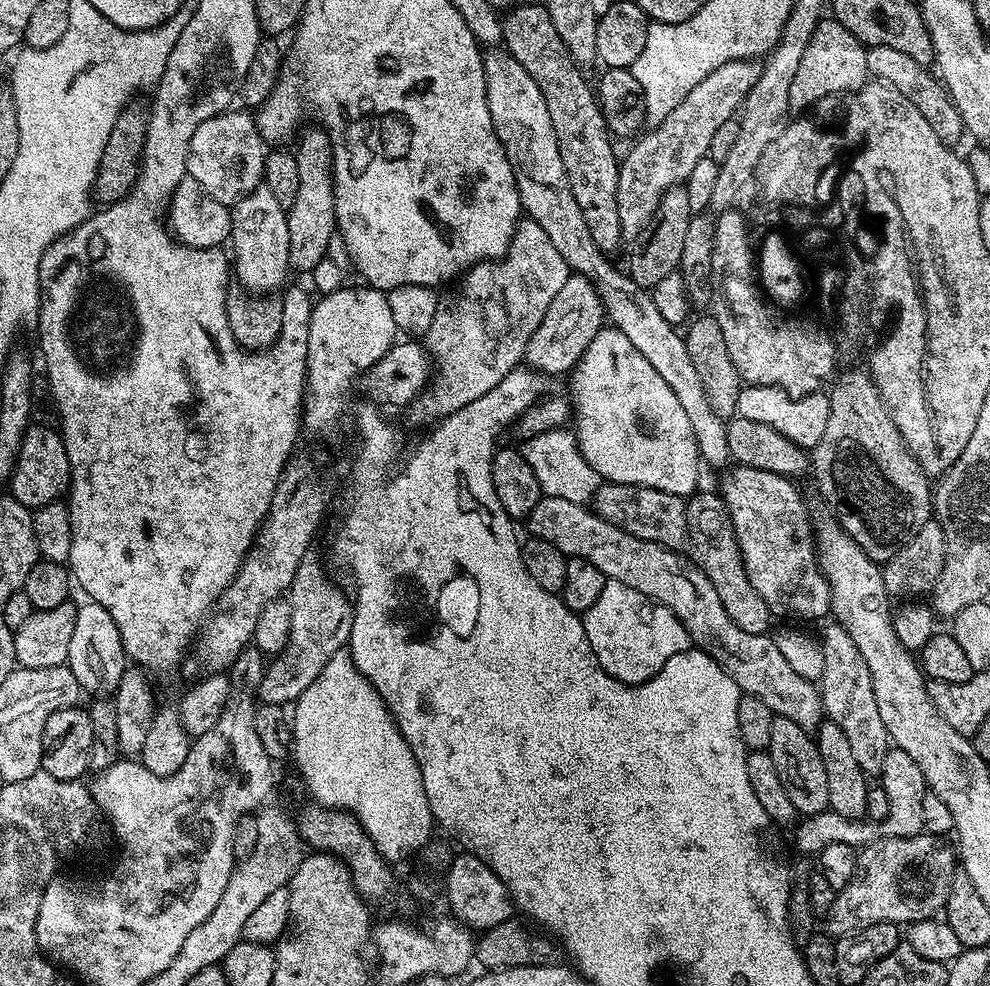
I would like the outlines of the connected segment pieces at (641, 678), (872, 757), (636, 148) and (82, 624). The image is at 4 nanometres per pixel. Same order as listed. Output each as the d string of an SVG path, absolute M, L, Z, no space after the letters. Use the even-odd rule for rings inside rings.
M605 583L598 602L583 612L582 619L586 638L590 638L590 646L602 670L623 684L645 684L674 654L682 654L690 648L688 632L674 613L638 590L630 590L630 586Z
M837 622L825 623L820 641L824 669L818 681L820 701L824 704L824 715L838 726L850 742L858 766L866 774L879 774L883 759L890 747L886 726L880 728L882 718L878 715L878 702L874 702L874 682L870 682L870 666L866 666L862 653L847 630Z
M752 58L726 62L726 66L720 66L714 74L702 78L702 82L666 114L663 122L651 129L653 132L645 131L625 156L623 153L616 197L618 222L622 222L625 237L635 238L646 230L663 195L676 185L683 185L694 165L708 155L718 126L739 113L746 94L750 94L754 82L758 82L762 68L755 63L757 61Z
M91 602L81 603L76 609L74 638L70 638L70 654L66 667L78 678L85 693L96 692L97 697L104 698L115 693L118 682L126 670L126 657L118 626L102 606Z

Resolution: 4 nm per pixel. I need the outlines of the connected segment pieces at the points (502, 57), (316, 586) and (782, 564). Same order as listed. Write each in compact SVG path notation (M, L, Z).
M492 46L484 52L484 73L486 74L486 100L490 106L490 118L494 122L494 130L498 134L500 144L504 148L506 158L512 167L512 173L516 179L516 189L520 195L521 209L526 213L527 219L538 222L550 242L558 249L558 254L568 263L573 273L587 276L600 294L600 301L604 304L604 310L611 327L617 328L626 338L630 338L634 350L658 370L658 375L678 394L678 402L682 410L686 410L686 418L690 418L690 426L694 430L696 445L700 451L703 463L712 468L723 469L729 463L728 446L726 444L726 432L728 425L725 417L719 416L708 404L706 386L702 386L702 378L698 375L693 360L690 358L690 350L686 350L686 342L678 331L677 325L666 322L662 318L658 306L652 301L652 293L634 282L627 271L612 268L609 257L594 242L590 235L590 226L586 226L586 218L582 218L582 210L578 210L578 202L574 198L574 190L570 190L570 182L566 178L566 166L562 166L562 154L558 150L558 138L554 134L554 122L550 122L550 110L546 110L546 98L542 98L542 90L538 90L538 82L522 70L522 66L508 51L500 46Z
M309 554L302 558L298 570L294 574L294 582L290 589L290 653L283 658L276 658L272 664L263 669L258 685L258 698L260 704L278 704L288 706L295 702L322 674L322 666L334 658L334 654L345 651L348 639L352 633L352 609L353 601L324 573L324 564L315 554Z
M741 464L729 467L724 474L724 481L718 485L718 491L728 507L738 538L738 546L742 550L746 574L754 590L758 590L762 602L766 602L766 606L776 618L793 616L796 619L793 621L796 622L820 619L823 621L825 619L823 616L827 617L831 609L831 588L817 560L814 526L812 528L812 520L808 517L803 494L792 485L795 483L789 477L770 474L770 470L754 470Z

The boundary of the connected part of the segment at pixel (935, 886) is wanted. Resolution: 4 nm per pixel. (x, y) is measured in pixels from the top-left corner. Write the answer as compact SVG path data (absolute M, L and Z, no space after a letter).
M919 834L910 837L881 836L859 849L856 873L846 887L839 889L826 913L827 931L836 938L847 938L866 926L894 924L907 926L914 921L933 919L945 907L952 876L958 871L958 856L951 843L939 836Z

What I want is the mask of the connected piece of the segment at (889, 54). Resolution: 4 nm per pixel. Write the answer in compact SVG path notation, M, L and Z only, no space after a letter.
M891 46L868 48L866 62L869 77L875 78L879 83L894 86L894 90L898 90L898 94L904 95L912 105L918 106L922 118L926 118L926 122L930 122L930 130L934 130L934 134L938 134L938 138L944 144L956 146L960 139L965 139L964 123L954 102L948 97L944 85L925 65L910 58L910 54L902 54L902 50L893 50Z

